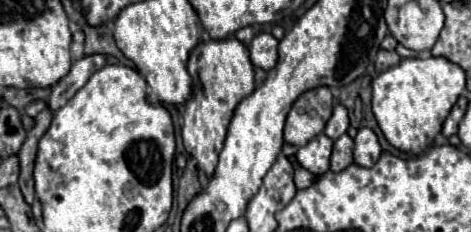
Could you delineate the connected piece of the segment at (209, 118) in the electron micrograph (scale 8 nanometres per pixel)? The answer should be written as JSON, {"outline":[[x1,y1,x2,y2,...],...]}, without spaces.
{"outline":[[237,38,205,40,191,52,189,74,195,80,195,94,184,104,181,136,185,150,197,160,197,168,207,178,211,178,235,108,245,96,249,96,255,90,253,64,249,60,247,46,241,44]]}

